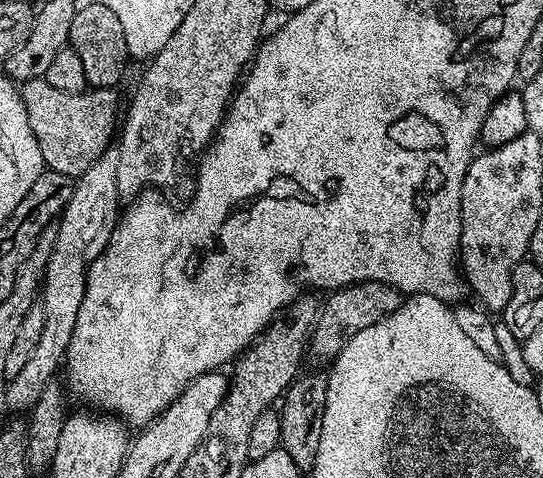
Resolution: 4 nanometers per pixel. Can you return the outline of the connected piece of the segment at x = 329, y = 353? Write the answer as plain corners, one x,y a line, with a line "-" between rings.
355,282
353,286
331,291
325,298
328,299
323,299
316,327
312,330
312,339
308,342
311,357
313,354
325,364
335,360
349,340
362,332
362,328
370,328
382,321
387,314
393,314
402,301
400,291
381,282

